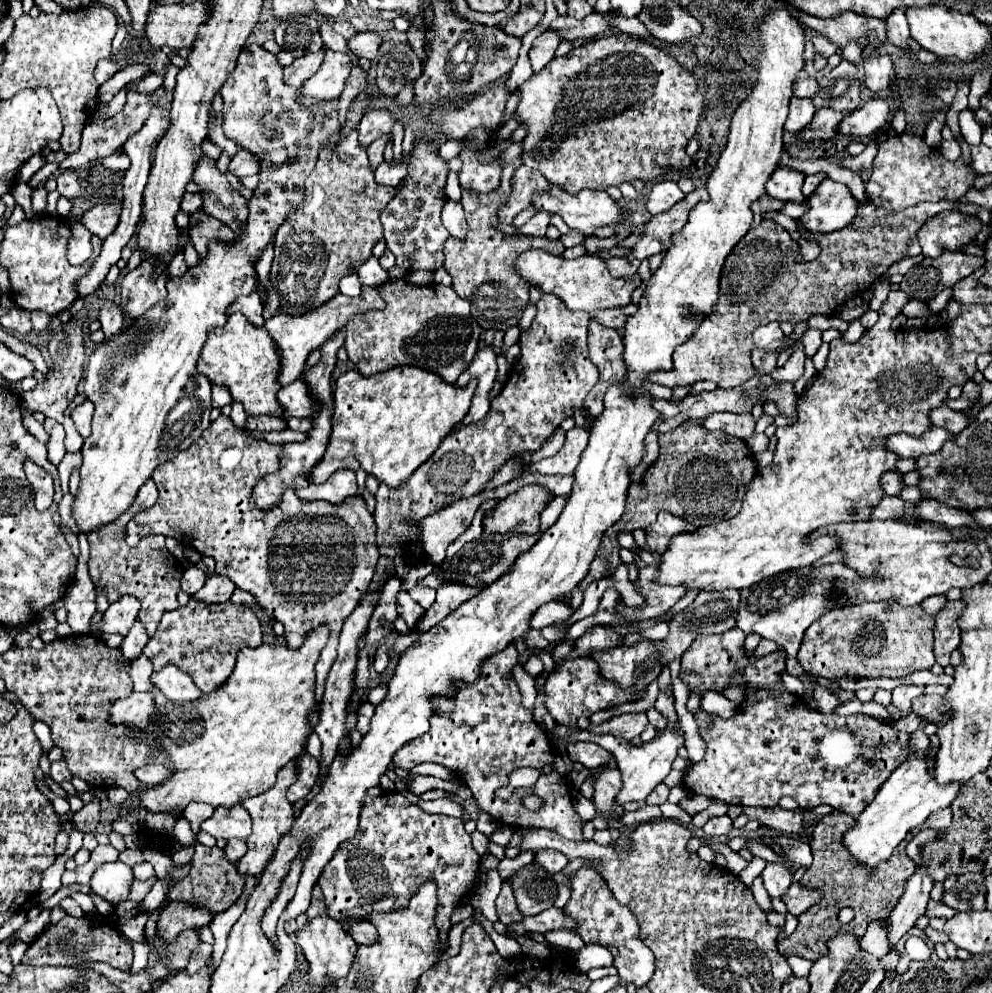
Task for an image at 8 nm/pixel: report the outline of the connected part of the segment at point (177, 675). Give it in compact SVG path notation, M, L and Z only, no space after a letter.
M166 665L162 671L152 673L152 683L174 703L186 703L202 697L202 691L194 685L190 675L174 665Z

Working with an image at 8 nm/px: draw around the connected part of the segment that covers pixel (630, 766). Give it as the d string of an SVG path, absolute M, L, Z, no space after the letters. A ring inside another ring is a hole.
M676 721L674 727L666 727L666 729L660 729L656 731L656 737L648 743L642 743L642 745L634 745L632 741L628 739L622 739L622 737L616 737L616 735L596 735L596 733L590 733L588 729L580 729L578 725L570 727L570 735L568 739L562 739L560 741L560 749L566 749L568 743L574 743L578 739L586 739L586 741L594 741L598 745L602 745L604 749L612 751L614 753L614 759L620 767L620 773L622 773L622 781L624 781L624 787L622 791L618 793L618 803L626 803L626 801L642 801L646 799L652 789L664 781L664 777L670 773L670 765L672 761L676 759L678 755L678 749L684 747L684 731L680 727L680 723Z

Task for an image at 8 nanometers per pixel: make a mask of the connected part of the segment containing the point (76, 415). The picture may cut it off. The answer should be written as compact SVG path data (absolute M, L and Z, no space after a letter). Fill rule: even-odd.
M86 399L82 405L78 405L74 411L72 411L72 419L74 419L74 423L76 423L76 429L78 429L78 433L86 439L86 437L90 437L90 425L92 425L92 415L94 415L94 403L90 401L90 399Z

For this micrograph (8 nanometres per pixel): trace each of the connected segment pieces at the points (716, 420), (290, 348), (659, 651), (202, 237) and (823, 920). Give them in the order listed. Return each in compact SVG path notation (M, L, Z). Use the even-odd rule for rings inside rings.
M712 413L704 419L704 427L708 429L720 429L728 435L734 435L738 439L748 439L754 433L754 417L750 413Z
M364 287L362 295L358 299L338 293L334 299L330 299L322 307L318 307L318 311L310 311L308 315L290 317L290 315L280 313L280 315L270 317L264 327L270 331L270 337L276 341L280 357L282 357L282 373L278 377L280 385L288 385L294 379L298 379L306 369L306 357L310 355L310 351L320 349L320 345L326 339L330 339L330 335L334 335L336 331L346 327L346 323L350 319L354 319L354 315L366 313L366 311L372 311L372 309L382 309L382 307L386 307L386 301L382 299L378 287Z
M700 591L692 605L682 609L672 621L670 621L670 635L664 641L642 641L636 645L620 645L608 651L592 653L592 657L598 661L600 671L606 679L618 681L622 687L636 685L636 689L646 687L654 677L660 675L662 667L668 665L672 659L680 657L696 635L692 633L724 633L734 627L734 615L738 615L738 595L740 591Z
M202 211L192 213L190 215L190 241L194 243L198 257L206 255L206 245L208 245L210 237L228 241L234 237L234 231L230 227L226 227L222 221L210 217L208 213L202 213Z
M832 813L828 817L822 817L814 829L812 829L812 855L814 855L814 863L810 865L810 869L804 873L802 883L806 887L818 887L822 889L824 897L820 899L820 903L812 905L808 911L804 911L798 917L798 927L792 935L784 937L778 941L778 951L784 957L796 955L796 957L804 957L810 961L820 959L822 955L826 955L828 951L828 941L838 935L838 933L852 933L856 937L862 937L866 933L868 923L878 921L882 917L886 917L894 905L898 903L900 895L904 893L904 883L908 881L915 869L914 861L910 861L905 852L907 842L904 840L892 853L890 858L878 865L875 869L868 869L864 865L858 865L856 861L850 859L850 855L846 853L846 849L842 847L842 833L854 825L854 817L844 815L844 813ZM850 907L854 909L854 919L848 925L842 925L838 921L838 911Z

